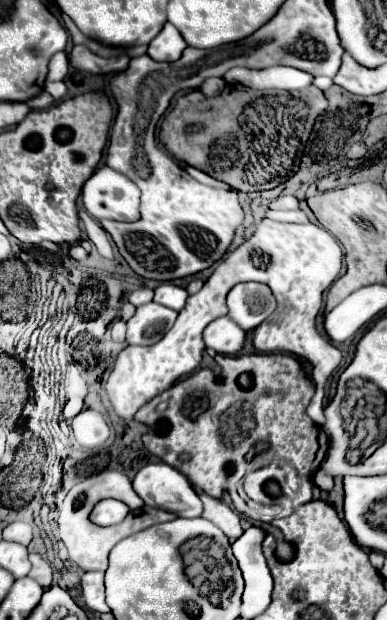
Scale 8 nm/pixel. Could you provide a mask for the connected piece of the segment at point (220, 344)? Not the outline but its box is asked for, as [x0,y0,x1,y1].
[204,317,246,355]

